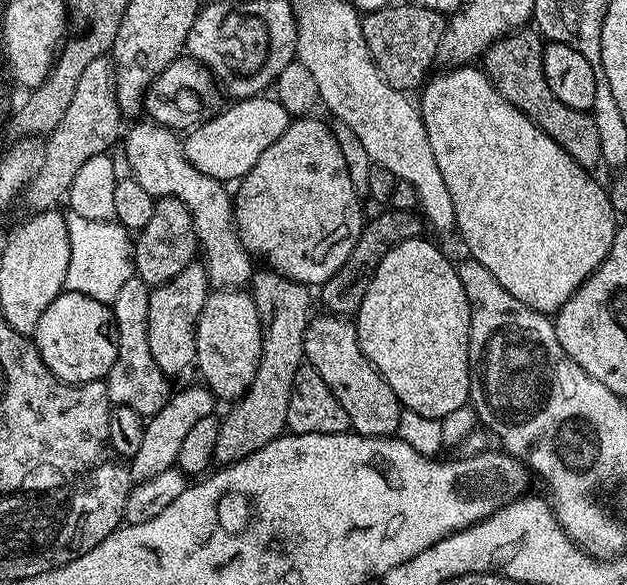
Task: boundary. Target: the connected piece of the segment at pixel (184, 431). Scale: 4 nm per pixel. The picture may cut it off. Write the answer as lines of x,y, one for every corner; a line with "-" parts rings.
205,386
198,387
183,388
180,392
178,389
168,397
167,405
156,416
150,417
144,423
145,435
141,438
141,446
137,450
137,454
133,454
129,458
129,471
132,481
142,482
153,479
162,471
167,471
170,467
176,466
181,454
181,442
185,442
189,430
193,430
193,422
197,422
197,418
212,415
216,411
217,401
211,395
211,391

